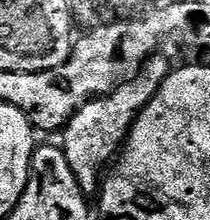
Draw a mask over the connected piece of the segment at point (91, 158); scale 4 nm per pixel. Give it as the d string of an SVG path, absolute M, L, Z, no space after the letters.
M160 54L153 56L134 79L118 85L108 96L98 96L89 104L82 105L70 118L67 128L63 129L62 147L66 154L66 162L70 162L70 170L74 170L74 178L85 194L99 193L102 187L102 173L121 151L136 116L151 102L161 82L167 78L170 64L162 57Z

